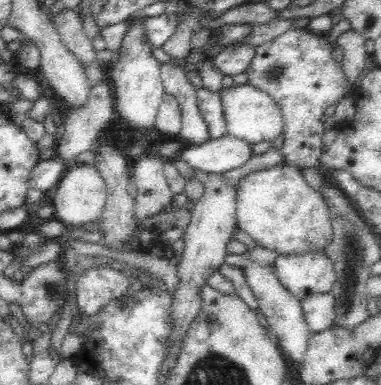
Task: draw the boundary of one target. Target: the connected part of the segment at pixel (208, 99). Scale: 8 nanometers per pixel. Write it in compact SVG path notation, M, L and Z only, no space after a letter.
M210 88L197 89L197 102L202 118L208 124L210 139L218 139L227 134L227 123L224 119L224 108L220 99L220 90Z

